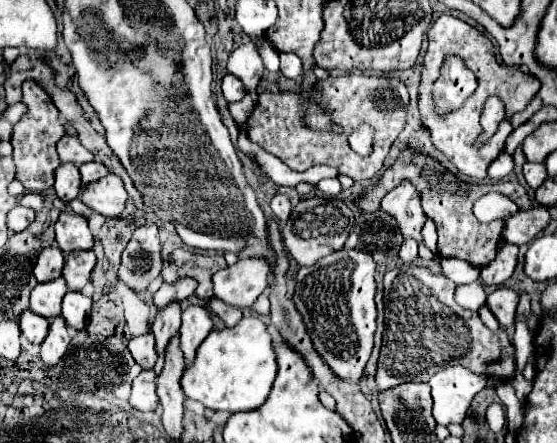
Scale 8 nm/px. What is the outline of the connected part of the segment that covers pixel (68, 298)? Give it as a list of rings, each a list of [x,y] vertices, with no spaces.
[[[67,292],[63,296],[63,312],[61,312],[61,316],[75,330],[83,330],[89,310],[91,310],[91,298],[89,296],[85,296],[81,292]]]

